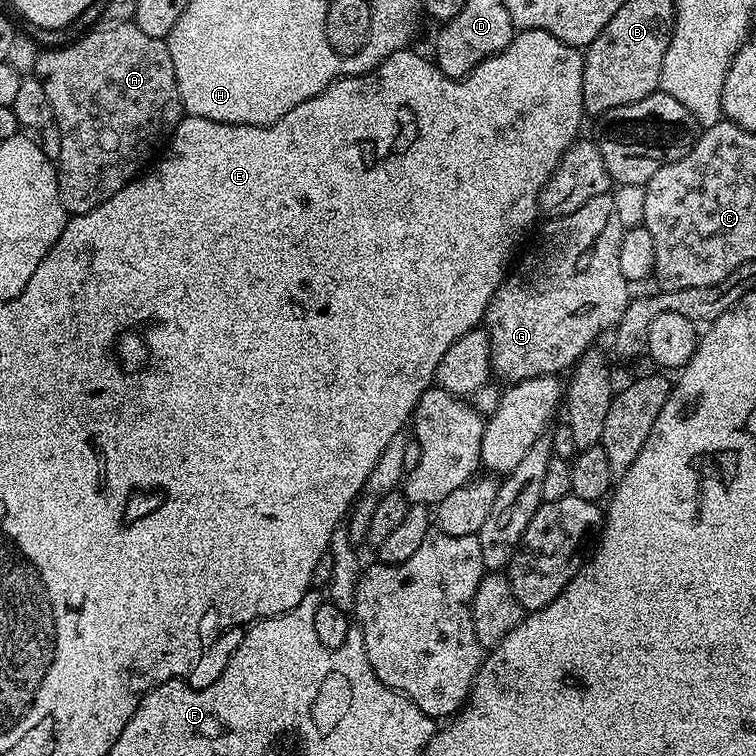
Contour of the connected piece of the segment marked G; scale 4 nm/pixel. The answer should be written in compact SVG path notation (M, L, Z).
M611 194L590 198L586 206L578 206L578 210L570 214L543 222L544 225L539 225L540 237L532 244L533 252L524 257L521 255L515 261L514 267L505 275L504 283L488 303L482 321L490 338L493 373L508 380L504 382L567 373L582 353L597 343L596 339L603 332L611 333L615 329L630 299L630 285L626 278L622 278L618 263L618 246L622 246L625 228L618 218Z

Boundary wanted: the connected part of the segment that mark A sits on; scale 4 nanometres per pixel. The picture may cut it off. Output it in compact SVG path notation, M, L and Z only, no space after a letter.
M135 22L103 27L98 29L97 32L86 33L81 40L76 40L73 44L66 45L65 48L52 48L49 52L42 53L37 58L36 69L34 69L36 79L42 82L42 90L46 90L46 98L50 98L53 121L58 130L61 131L61 156L59 160L55 161L56 181L58 182L60 201L65 213L72 216L81 216L98 206L102 206L102 202L106 202L106 198L114 198L114 194L118 194L118 190L122 190L122 186L126 186L141 175L153 163L154 155L152 156L152 152L157 151L156 153L159 153L167 145L168 141L172 139L172 131L180 125L181 120L186 115L184 104L180 100L178 78L167 43L158 38L150 38L150 34L142 34L142 30L138 30Z

